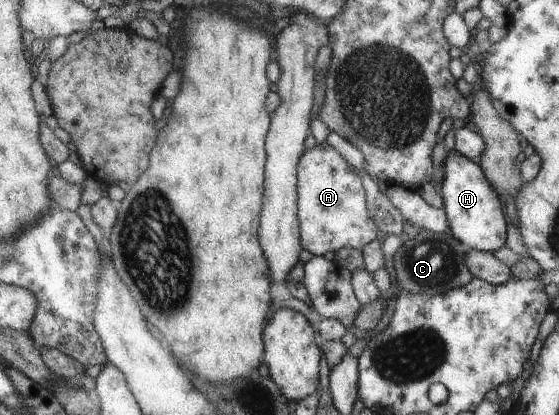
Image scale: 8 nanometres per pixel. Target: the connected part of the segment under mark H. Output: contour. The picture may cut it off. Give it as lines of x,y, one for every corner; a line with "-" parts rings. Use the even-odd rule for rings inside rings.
451,149
442,163
442,172
438,190
443,200
442,208
446,215
448,231
468,248
489,252
501,249
505,243
507,222
503,202
487,183
480,166

